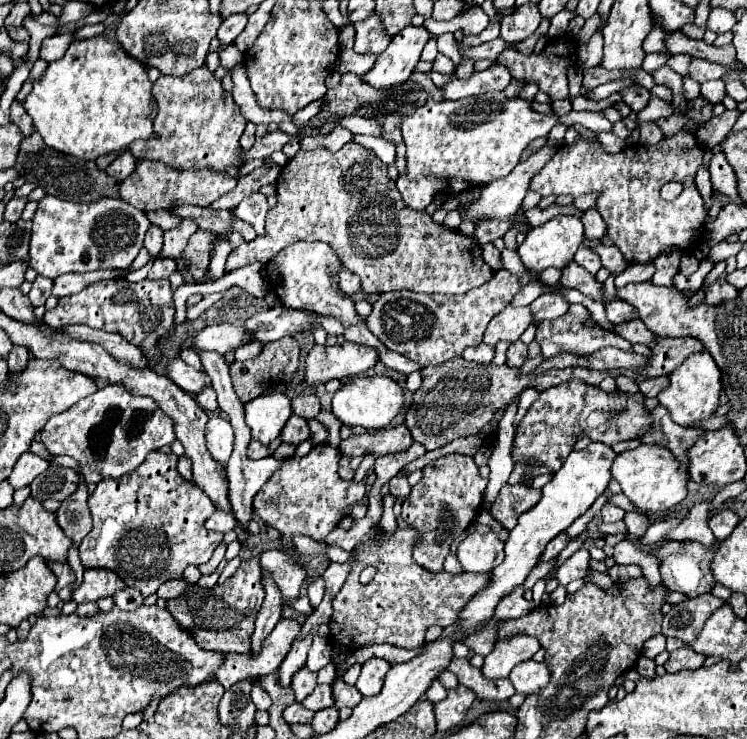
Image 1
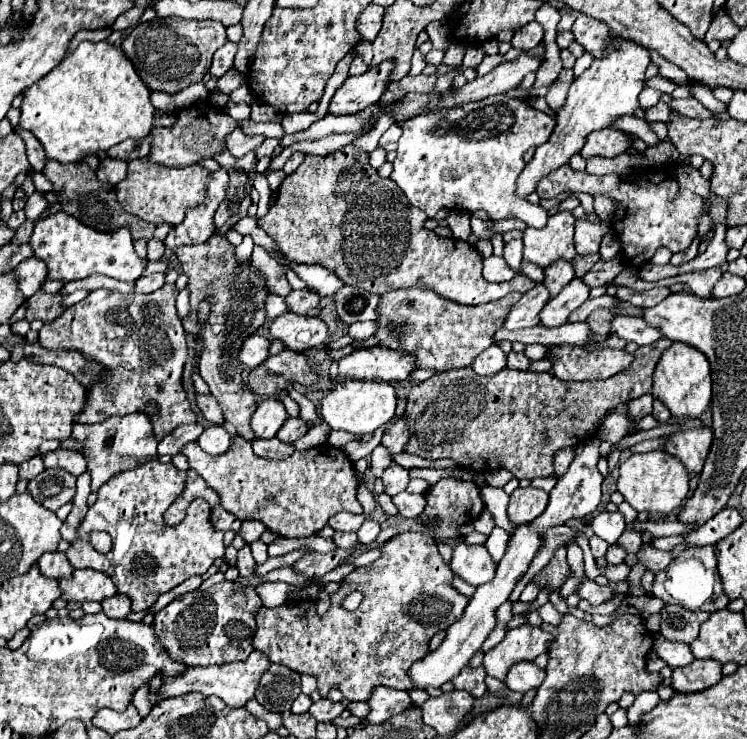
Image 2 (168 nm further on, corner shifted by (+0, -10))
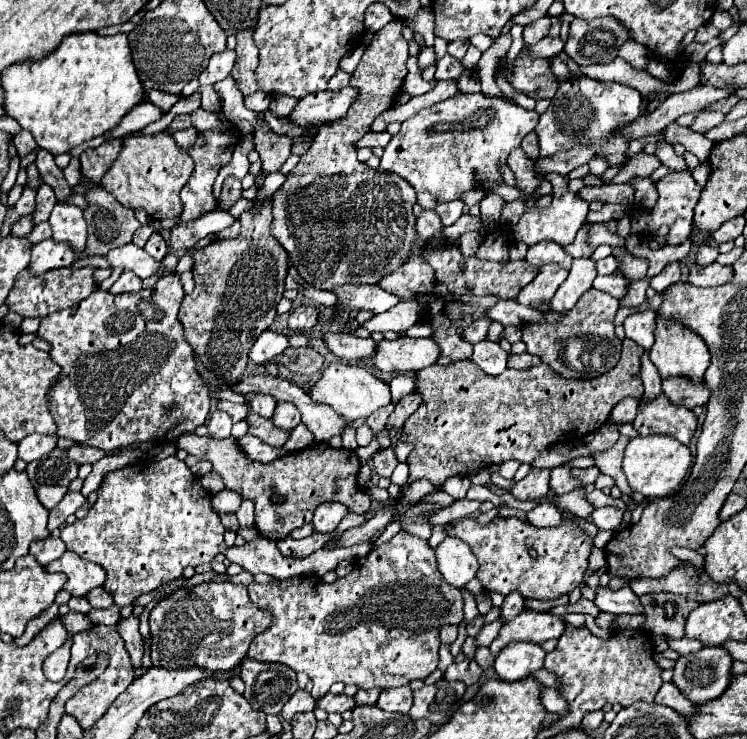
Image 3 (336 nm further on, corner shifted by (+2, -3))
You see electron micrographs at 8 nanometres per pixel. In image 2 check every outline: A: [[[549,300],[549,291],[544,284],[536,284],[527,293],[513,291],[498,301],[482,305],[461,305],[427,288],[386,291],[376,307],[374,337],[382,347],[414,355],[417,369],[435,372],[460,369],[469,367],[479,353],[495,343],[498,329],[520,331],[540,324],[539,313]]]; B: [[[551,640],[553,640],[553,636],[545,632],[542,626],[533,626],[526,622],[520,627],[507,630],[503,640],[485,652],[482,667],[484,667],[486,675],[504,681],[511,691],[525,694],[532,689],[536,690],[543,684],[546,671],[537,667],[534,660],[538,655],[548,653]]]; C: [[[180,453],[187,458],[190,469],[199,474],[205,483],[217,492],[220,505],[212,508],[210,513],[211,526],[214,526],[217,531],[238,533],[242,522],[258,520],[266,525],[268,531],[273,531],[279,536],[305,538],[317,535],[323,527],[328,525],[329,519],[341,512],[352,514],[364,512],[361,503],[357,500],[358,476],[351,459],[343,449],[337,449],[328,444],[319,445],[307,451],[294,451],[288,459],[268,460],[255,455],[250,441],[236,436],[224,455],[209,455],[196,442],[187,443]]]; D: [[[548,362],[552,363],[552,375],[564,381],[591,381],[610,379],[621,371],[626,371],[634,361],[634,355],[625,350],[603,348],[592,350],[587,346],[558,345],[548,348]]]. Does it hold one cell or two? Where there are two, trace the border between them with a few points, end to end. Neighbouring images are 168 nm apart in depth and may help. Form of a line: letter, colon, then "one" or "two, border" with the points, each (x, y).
A: two, border (524, 293), (508, 311), (502, 322), (502, 327)
B: two, border (533, 662), (527, 660), (517, 662), (507, 672), (504, 681)
C: two, border (220, 506), (231, 512), (242, 521)
D: one

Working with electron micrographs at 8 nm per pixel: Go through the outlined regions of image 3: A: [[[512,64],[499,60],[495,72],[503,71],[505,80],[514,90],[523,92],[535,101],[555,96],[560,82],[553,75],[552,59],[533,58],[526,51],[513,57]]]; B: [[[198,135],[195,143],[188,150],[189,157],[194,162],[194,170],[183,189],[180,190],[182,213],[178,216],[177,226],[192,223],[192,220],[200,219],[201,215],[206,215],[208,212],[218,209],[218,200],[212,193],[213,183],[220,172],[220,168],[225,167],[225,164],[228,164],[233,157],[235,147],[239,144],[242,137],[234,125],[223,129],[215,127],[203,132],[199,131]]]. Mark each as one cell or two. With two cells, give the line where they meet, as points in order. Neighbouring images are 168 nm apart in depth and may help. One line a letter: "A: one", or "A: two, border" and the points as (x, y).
A: one
B: one

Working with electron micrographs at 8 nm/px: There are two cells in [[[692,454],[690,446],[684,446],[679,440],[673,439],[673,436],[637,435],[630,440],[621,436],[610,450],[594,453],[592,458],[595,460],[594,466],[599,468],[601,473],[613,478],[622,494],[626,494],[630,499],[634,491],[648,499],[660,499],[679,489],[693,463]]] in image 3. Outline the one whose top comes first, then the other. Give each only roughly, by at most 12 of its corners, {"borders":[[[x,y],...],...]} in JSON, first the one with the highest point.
{"borders":[[[637,435],[622,471],[631,490],[660,499],[693,463],[673,436]],[[621,436],[610,450],[594,453],[594,466],[613,478],[631,499],[622,461],[628,441]]]}

